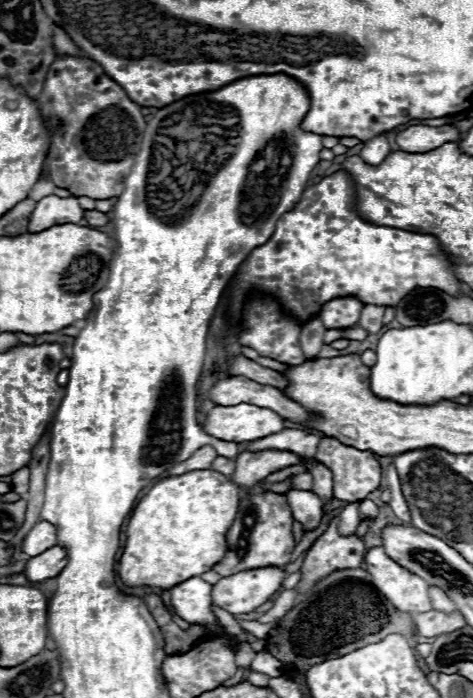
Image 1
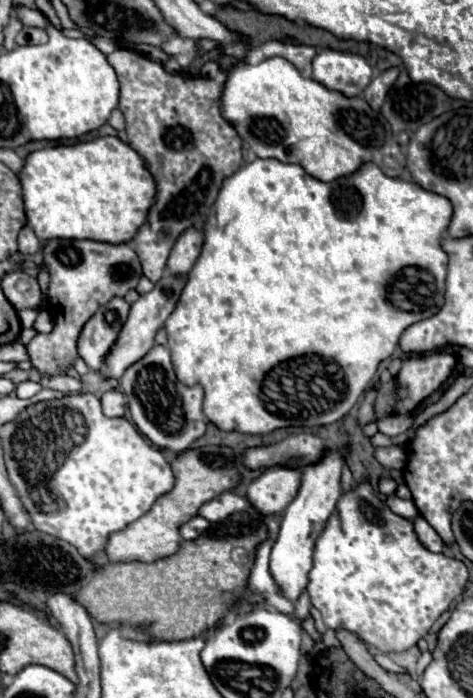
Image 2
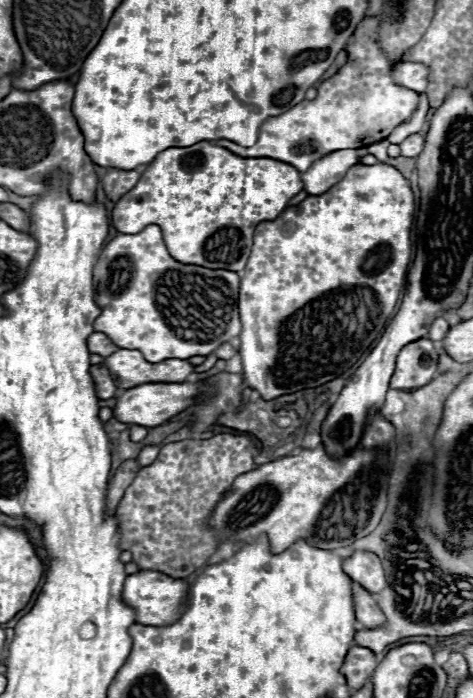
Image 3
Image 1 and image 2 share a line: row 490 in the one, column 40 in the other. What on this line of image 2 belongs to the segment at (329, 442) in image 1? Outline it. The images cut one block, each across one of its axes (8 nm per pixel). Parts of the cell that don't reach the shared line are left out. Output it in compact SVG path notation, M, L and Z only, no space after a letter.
M46 240L42 242L42 266L48 268L50 274L46 294L50 298L54 332L36 334L26 348L34 368L44 376L56 376L66 374L78 358L76 340L82 324L86 324L102 304L136 288L142 268L130 244L108 244L96 240Z

